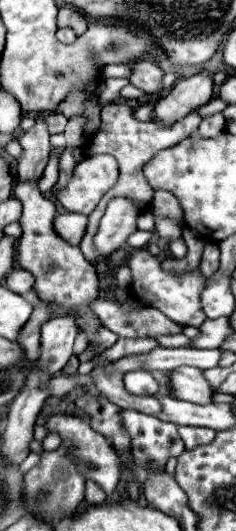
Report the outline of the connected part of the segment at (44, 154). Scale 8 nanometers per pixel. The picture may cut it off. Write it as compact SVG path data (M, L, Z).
M41 114L35 116L35 126L19 136L19 144L25 152L17 162L17 182L37 182L49 162L51 152L49 132Z

